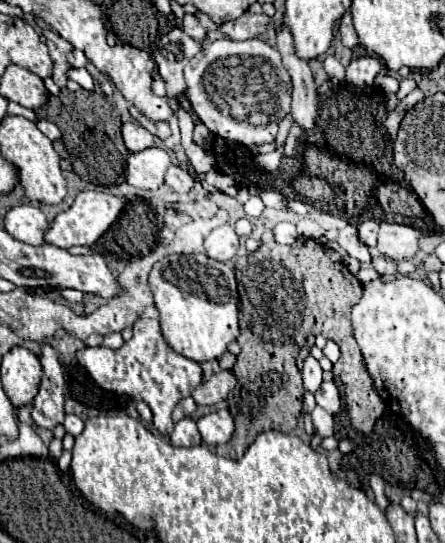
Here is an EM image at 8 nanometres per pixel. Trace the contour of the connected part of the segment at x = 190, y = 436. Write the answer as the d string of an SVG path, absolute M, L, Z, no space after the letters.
M184 418L178 424L174 424L174 430L170 434L170 442L174 446L196 446L202 444L200 432L196 428L196 422L192 418Z

